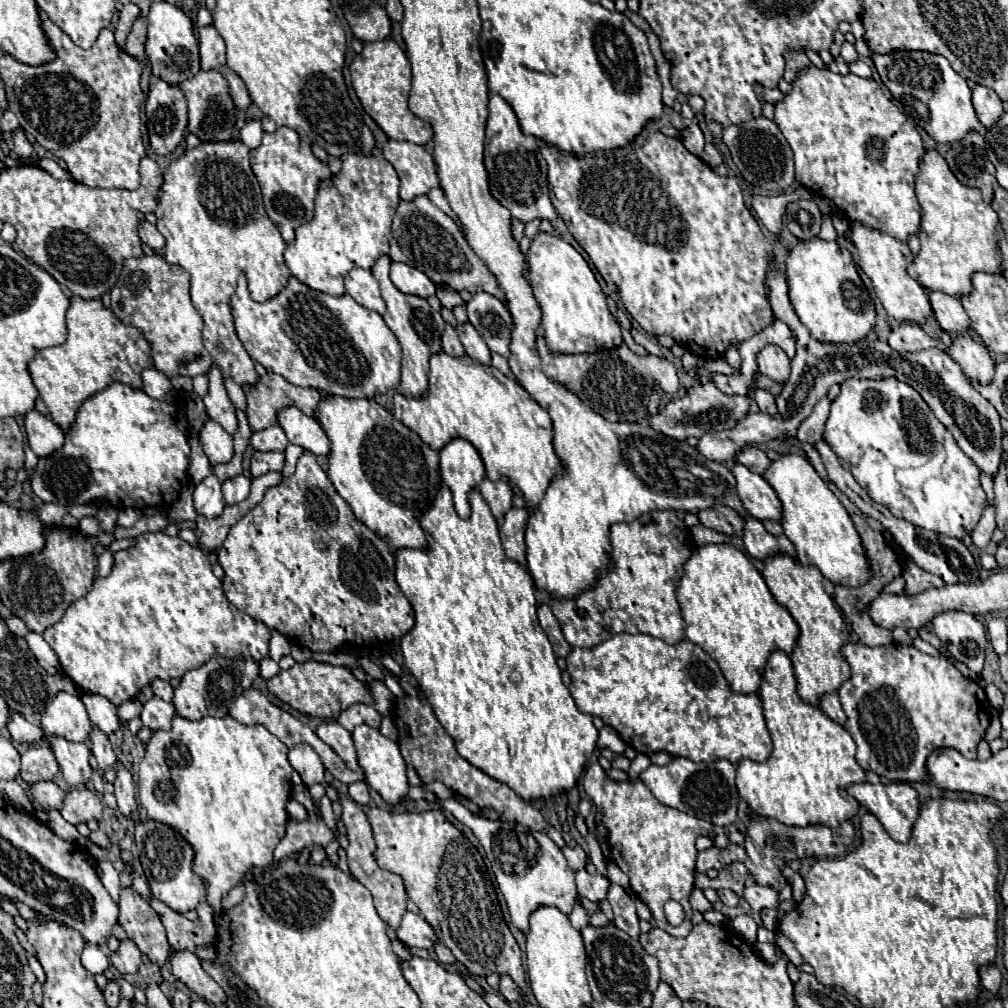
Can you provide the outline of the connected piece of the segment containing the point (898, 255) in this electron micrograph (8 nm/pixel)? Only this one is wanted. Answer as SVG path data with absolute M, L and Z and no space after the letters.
M850 222L850 232L852 232L852 242L858 250L860 258L860 268L864 274L872 280L876 296L880 298L884 310L902 322L914 322L924 326L926 320L932 316L932 306L928 300L928 290L920 286L914 278L908 276L906 268L912 262L912 252L906 242L900 242L888 234L882 234L878 230L866 228L860 222Z

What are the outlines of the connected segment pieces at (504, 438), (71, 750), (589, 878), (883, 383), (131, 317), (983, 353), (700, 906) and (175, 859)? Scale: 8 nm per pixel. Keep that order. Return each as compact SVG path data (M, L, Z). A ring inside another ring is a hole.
M444 352L434 354L430 358L430 390L426 398L414 400L414 398L404 398L402 394L396 394L392 414L404 426L414 430L436 452L442 450L452 438L464 438L472 442L472 446L482 456L482 462L486 466L486 476L490 480L508 482L512 492L524 498L528 512L538 510L538 504L544 498L544 492L550 486L552 478L564 474L562 460L556 454L552 444L554 428L548 412L516 380L506 378L494 366L478 364L468 356L452 358Z
M56 736L52 740L52 752L58 760L58 766L64 774L64 780L72 786L84 786L90 776L92 776L92 768L88 764L90 758L90 748L86 744L76 744L76 742L68 742L66 738Z
M586 870L576 872L576 888L578 894L592 900L592 902L602 902L606 898L606 878L600 874L588 874Z
M850 378L842 382L842 392L830 406L824 440L832 446L840 462L852 472L866 494L874 502L886 506L896 518L906 518L920 528L958 540L970 534L978 524L986 506L986 494L980 486L980 470L976 470L976 464L956 446L952 434L944 430L944 424L932 414L932 410L928 410L922 396L908 384L896 378Z
M142 256L124 262L120 278L110 292L112 312L126 324L142 330L144 338L150 342L150 358L156 370L166 378L172 376L198 376L206 374L212 366L210 354L202 344L202 316L192 306L188 274L178 266L168 264L162 256Z
M970 336L954 338L954 344L948 348L948 354L960 364L962 372L970 378L976 378L980 384L988 384L994 378L994 360L988 350L972 340Z
M694 888L694 890L692 890L692 896L690 896L690 904L692 904L692 908L694 908L694 910L698 910L698 912L706 912L706 910L712 910L712 904L706 900L706 896L704 896L704 892L702 892L700 888Z
M140 820L136 824L136 848L138 848L138 858L142 862L150 892L156 900L164 902L172 910L184 914L188 910L194 910L200 902L206 900L206 884L204 880L192 872L192 846L180 838L172 828L152 822L152 820Z

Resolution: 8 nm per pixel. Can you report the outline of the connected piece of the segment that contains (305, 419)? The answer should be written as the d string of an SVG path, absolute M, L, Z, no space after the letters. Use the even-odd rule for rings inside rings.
M288 406L278 414L278 424L284 428L288 440L296 446L302 446L304 450L326 456L330 452L330 440L324 434L322 426L316 422L316 418L306 416L296 406Z

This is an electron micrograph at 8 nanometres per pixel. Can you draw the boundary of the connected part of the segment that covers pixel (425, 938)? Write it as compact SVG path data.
M406 912L402 916L402 922L396 930L396 936L400 938L400 942L404 942L408 946L428 948L428 950L438 940L436 932L432 930L432 926L428 926L424 916L422 914L412 914L412 912Z

